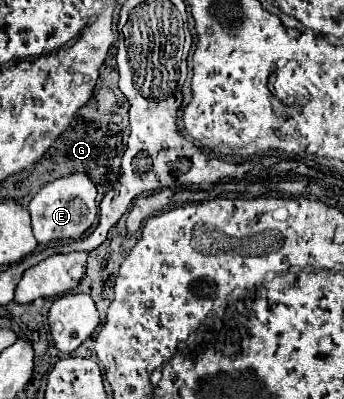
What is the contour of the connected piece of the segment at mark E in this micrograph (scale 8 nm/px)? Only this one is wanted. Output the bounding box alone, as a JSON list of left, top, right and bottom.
[29,173,97,245]

